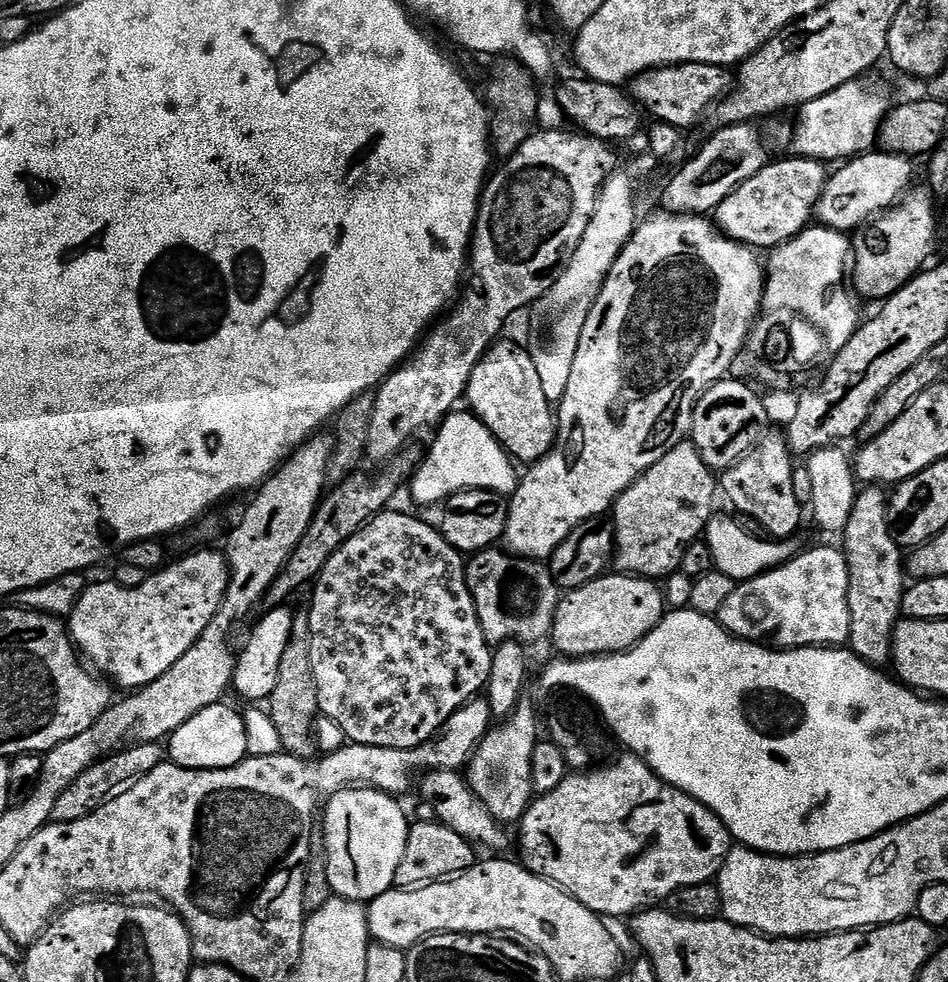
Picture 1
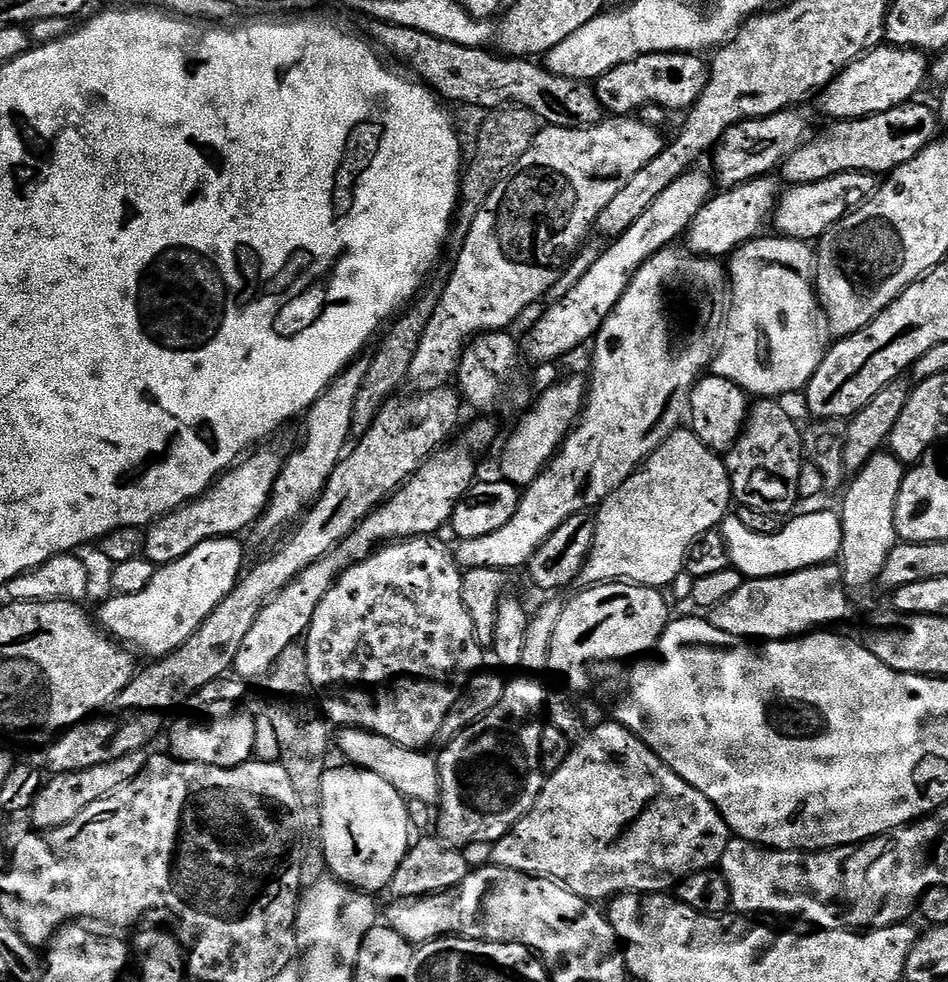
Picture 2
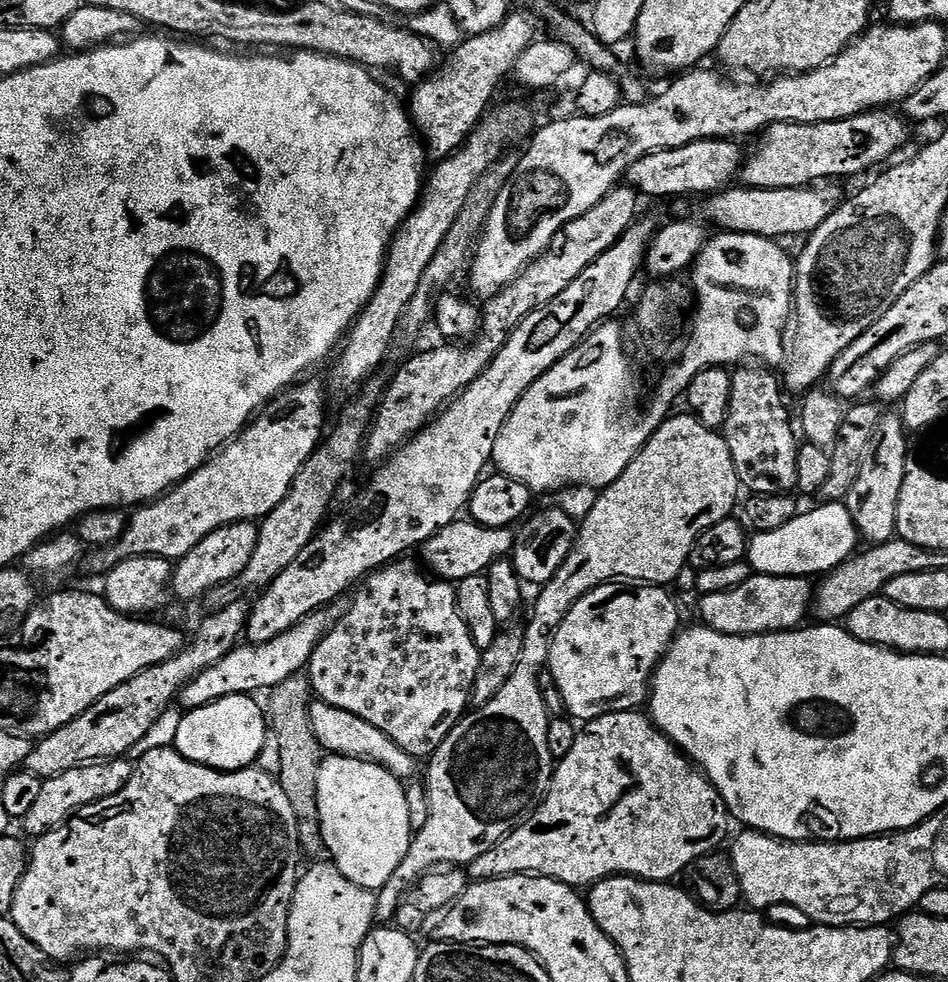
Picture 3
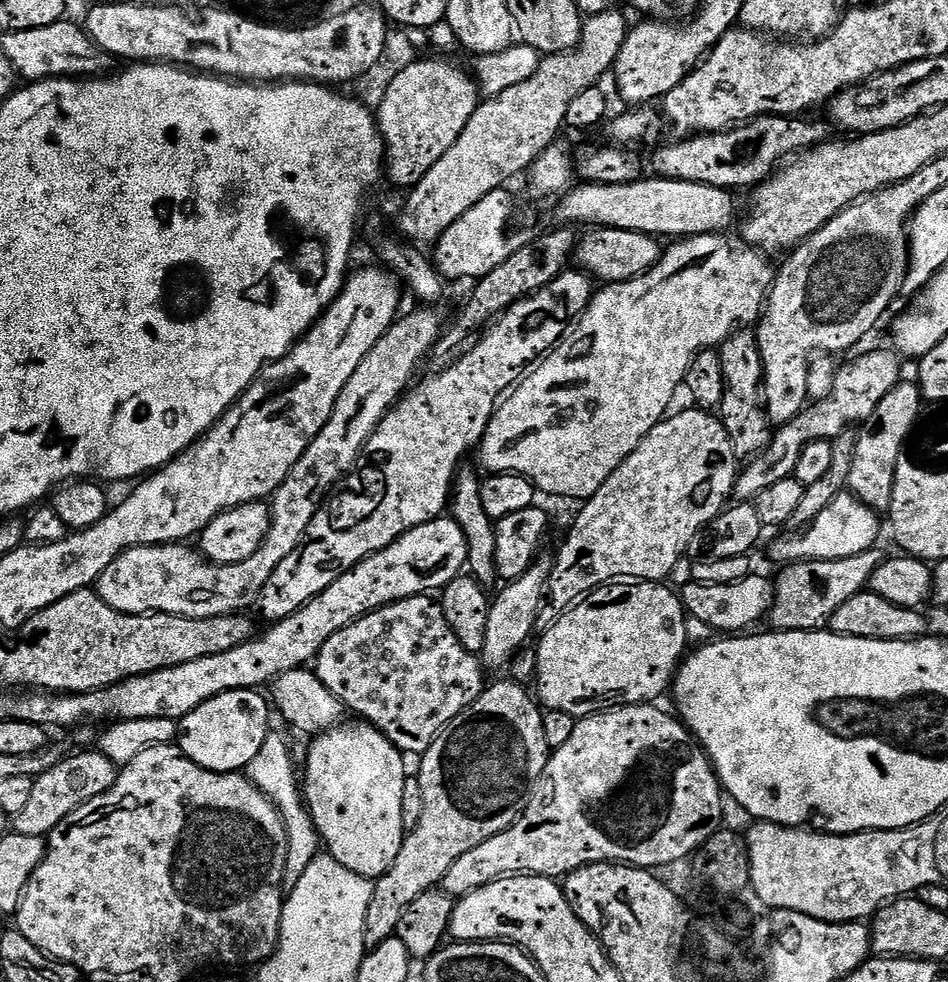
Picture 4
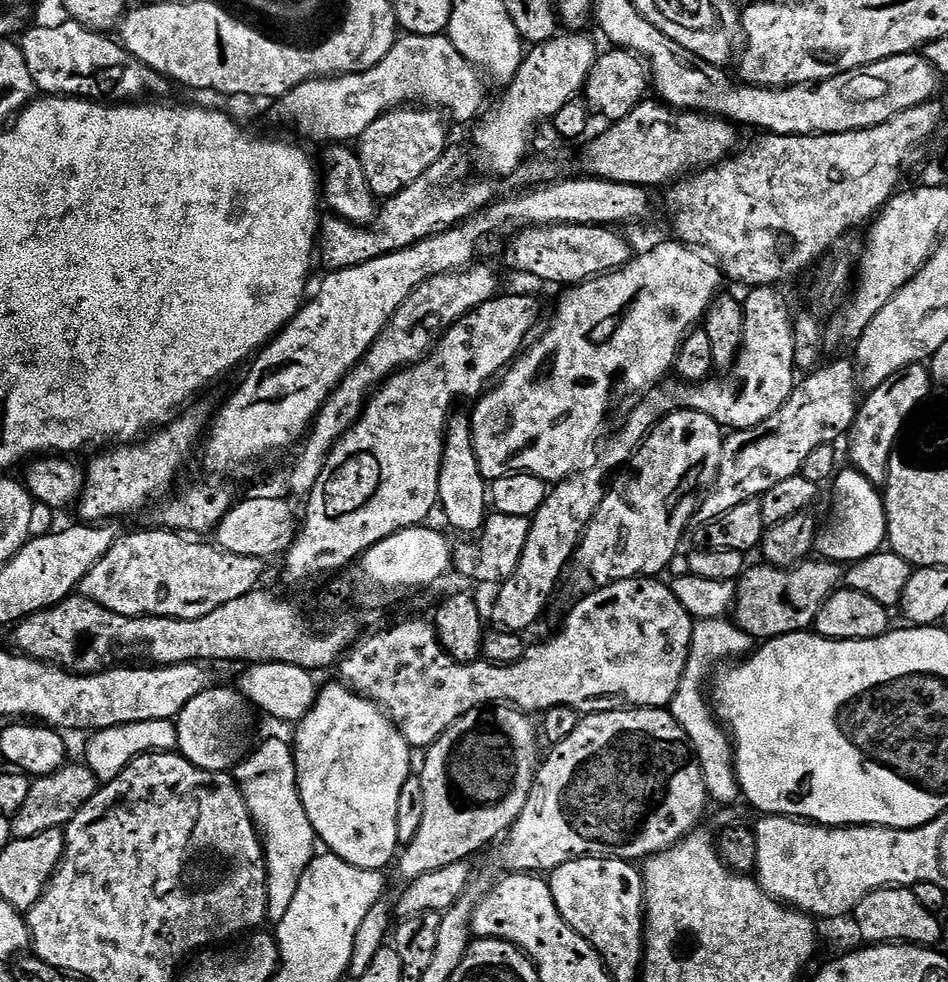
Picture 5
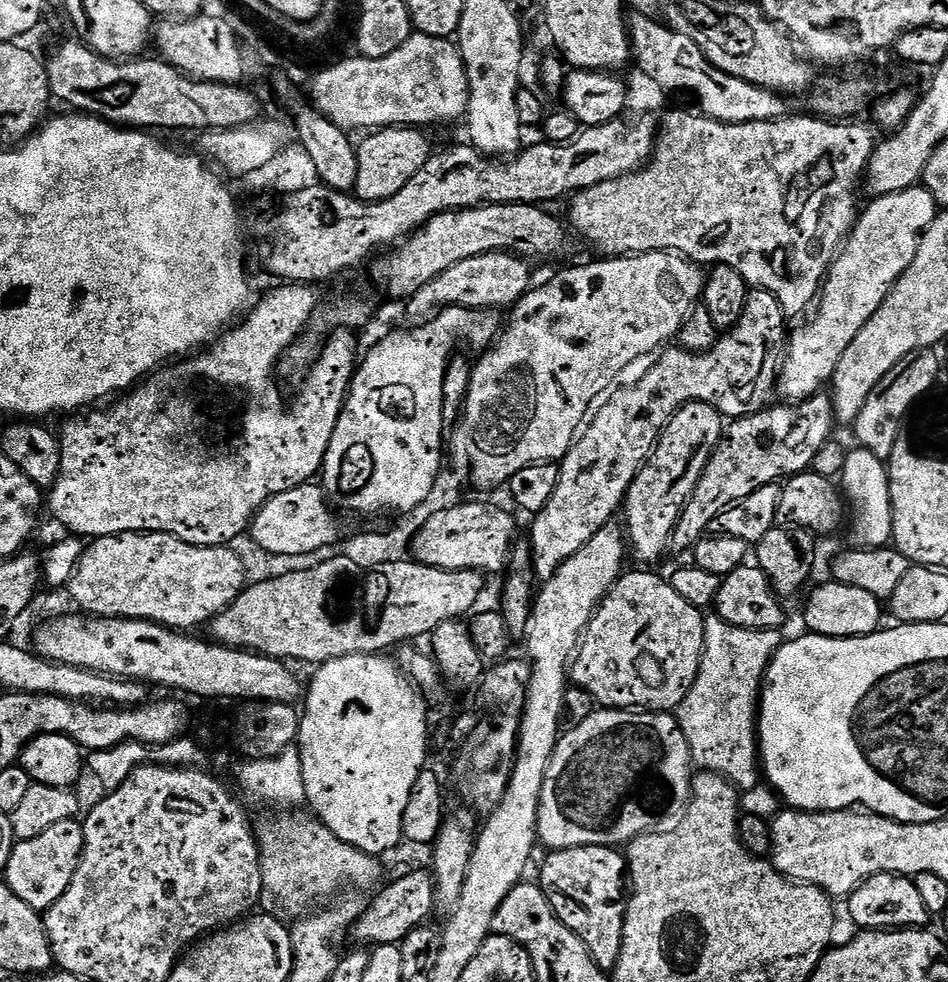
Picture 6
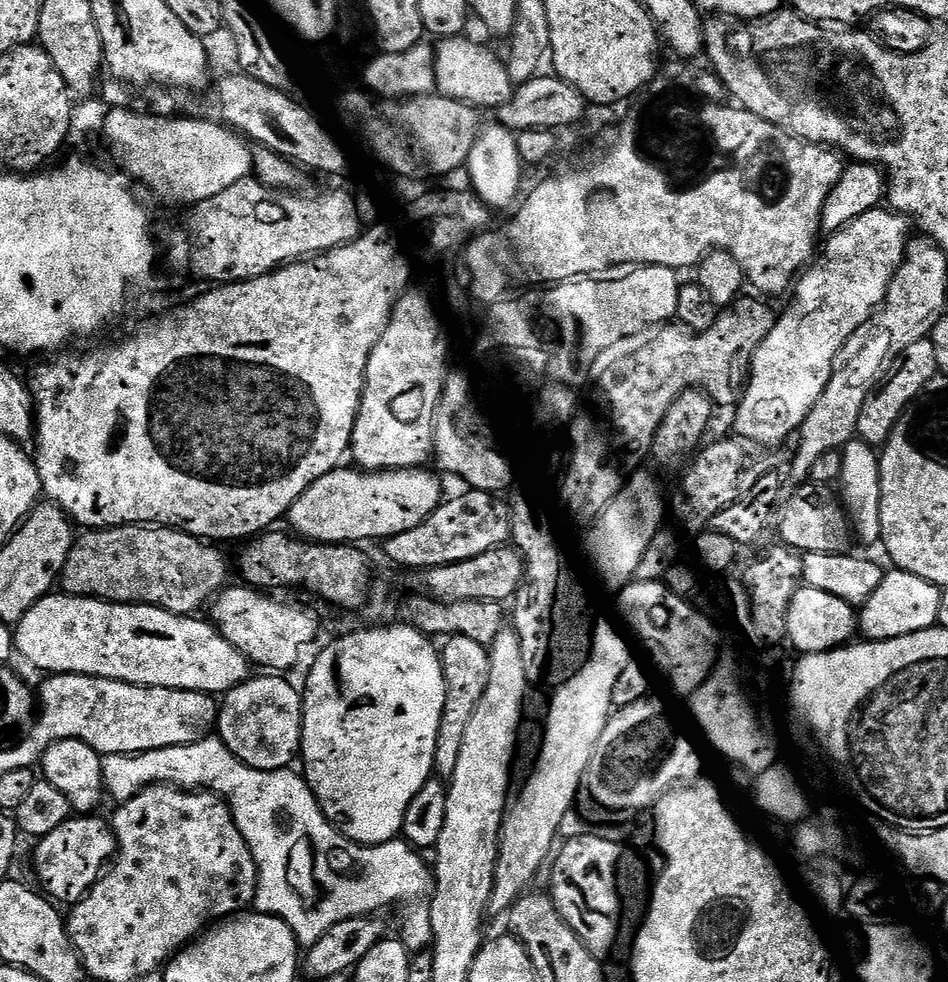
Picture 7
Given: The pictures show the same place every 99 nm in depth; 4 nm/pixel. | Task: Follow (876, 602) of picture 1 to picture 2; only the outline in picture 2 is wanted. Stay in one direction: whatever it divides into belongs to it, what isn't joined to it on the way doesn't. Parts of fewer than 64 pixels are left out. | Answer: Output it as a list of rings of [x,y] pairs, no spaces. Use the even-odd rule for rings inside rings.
[[[881,450],[875,452],[866,466],[862,466],[862,470],[851,477],[852,485],[850,480],[843,489],[844,505],[838,508],[842,522],[842,546],[838,563],[844,575],[845,588],[868,588],[872,583],[875,585],[884,572],[886,558],[890,558],[890,550],[894,550],[898,543],[894,506],[898,502],[905,475],[906,468],[900,459],[887,450]]]

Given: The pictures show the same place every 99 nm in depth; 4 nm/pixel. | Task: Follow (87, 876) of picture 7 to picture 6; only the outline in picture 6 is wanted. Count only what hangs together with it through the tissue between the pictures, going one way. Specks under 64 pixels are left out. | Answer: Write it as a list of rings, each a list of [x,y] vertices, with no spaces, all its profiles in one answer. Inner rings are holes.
[[[79,819],[57,822],[56,825],[50,826],[50,830],[38,834],[38,838],[13,843],[8,864],[2,870],[3,883],[8,884],[10,890],[14,890],[14,894],[18,894],[18,898],[22,898],[22,902],[26,902],[26,906],[30,906],[35,912],[43,914],[48,911],[50,906],[54,906],[54,902],[58,902],[58,898],[62,898],[62,894],[66,894],[66,890],[78,870],[78,862],[83,849],[83,823]]]

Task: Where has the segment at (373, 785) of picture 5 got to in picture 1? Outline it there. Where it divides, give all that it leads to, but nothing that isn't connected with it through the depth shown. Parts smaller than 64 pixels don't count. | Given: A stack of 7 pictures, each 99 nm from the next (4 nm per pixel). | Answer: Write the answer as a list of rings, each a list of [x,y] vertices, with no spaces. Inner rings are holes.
[[[346,788],[327,800],[322,812],[322,835],[328,851],[328,881],[339,899],[367,902],[395,885],[402,854],[406,854],[406,838],[410,827],[410,820],[404,817],[400,804],[397,797],[387,796],[385,792],[373,788]]]

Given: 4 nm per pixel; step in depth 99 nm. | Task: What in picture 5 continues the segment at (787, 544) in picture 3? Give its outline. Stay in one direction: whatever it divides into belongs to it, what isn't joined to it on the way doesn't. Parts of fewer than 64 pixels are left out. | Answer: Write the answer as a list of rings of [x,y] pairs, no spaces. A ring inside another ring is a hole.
[[[848,466],[837,471],[836,484],[836,521],[818,536],[818,552],[825,560],[841,566],[851,566],[856,561],[873,556],[885,547],[888,538],[888,523],[884,509],[884,497],[877,485],[865,478],[863,473]],[[846,468],[846,470],[845,470]],[[845,470],[845,472],[844,472]]]

